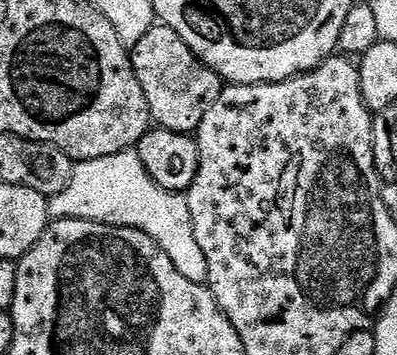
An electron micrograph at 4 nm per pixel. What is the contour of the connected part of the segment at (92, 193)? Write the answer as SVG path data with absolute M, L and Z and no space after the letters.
M135 149L123 150L114 156L102 156L98 160L86 160L76 162L72 168L70 184L62 188L62 192L51 195L48 198L48 217L55 220L57 218L77 218L78 220L90 220L91 222L101 222L107 226L125 226L146 232L150 240L154 240L174 260L174 268L186 276L186 280L207 283L208 269L206 268L206 255L202 253L202 248L198 248L198 239L194 237L194 224L190 220L190 208L187 197L183 193L175 190L167 190L158 184L146 172L142 164L139 153Z

